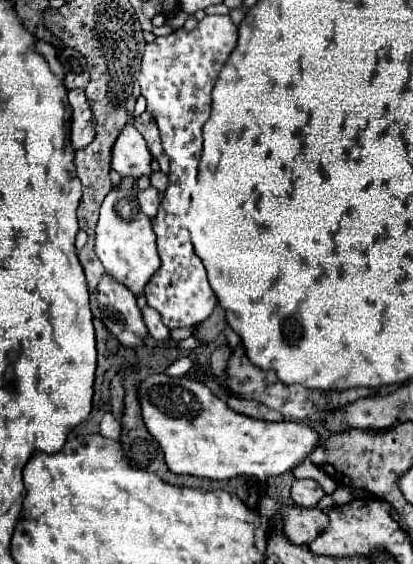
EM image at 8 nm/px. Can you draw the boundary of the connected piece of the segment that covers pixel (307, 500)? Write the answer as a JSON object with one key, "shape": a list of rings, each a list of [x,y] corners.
{"shape":[[[299,479],[293,481],[291,497],[299,507],[315,507],[325,497],[325,491],[315,479]]]}

